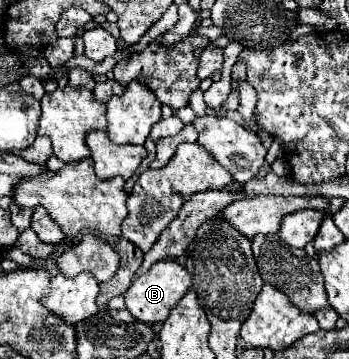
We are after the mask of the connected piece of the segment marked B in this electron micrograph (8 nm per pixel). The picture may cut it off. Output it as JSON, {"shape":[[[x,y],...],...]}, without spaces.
{"shape":[[[162,259],[156,261],[144,275],[140,275],[130,289],[124,293],[126,299],[126,309],[134,315],[134,319],[144,321],[144,323],[164,323],[170,315],[170,309],[178,303],[178,299],[182,299],[182,295],[186,295],[186,291],[192,287],[190,283],[190,275],[188,271],[170,259]]]}

